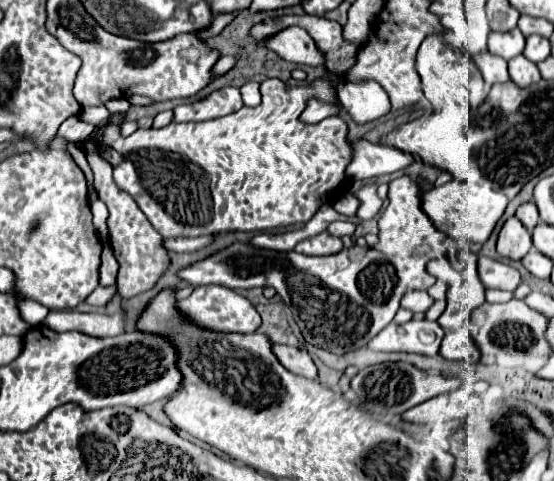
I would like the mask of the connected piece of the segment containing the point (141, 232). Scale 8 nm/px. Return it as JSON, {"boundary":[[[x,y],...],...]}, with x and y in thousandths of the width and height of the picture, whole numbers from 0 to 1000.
{"boundary":[[[164,291],[153,295],[153,316],[157,316],[157,333],[164,341],[164,353],[171,362],[171,395],[197,432],[193,474],[197,474],[197,495],[200,495],[208,536],[215,545],[215,570],[211,570],[208,595],[222,620],[236,620],[236,615],[280,595],[280,586],[291,578],[291,570],[305,553],[305,528],[291,511],[294,495],[273,470],[265,449],[247,432],[244,416],[208,383],[204,349],[179,324],[179,316]]]}

